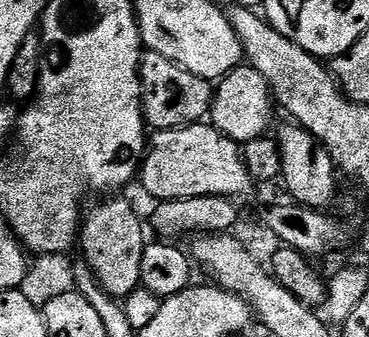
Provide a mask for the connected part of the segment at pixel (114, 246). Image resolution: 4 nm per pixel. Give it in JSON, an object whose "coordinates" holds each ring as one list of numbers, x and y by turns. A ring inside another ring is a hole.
{"coordinates":[[108,199,105,201,108,201,105,203,105,205,100,205,97,207,96,210,93,211,92,214,85,216,82,221,82,245,84,241,84,257,86,260,88,260,87,268,90,270,90,272,93,273,93,275,96,277,97,283,104,288,106,292,109,293,110,296,117,298,117,299,123,299,125,297,130,296,130,294,138,288,141,288,140,284,140,276,142,275,142,255,144,254,144,247,146,244,146,238,144,238,144,225,142,222,140,222,140,217,138,214,135,213,134,210,132,210,132,205,128,201,112,201,116,199]]}

